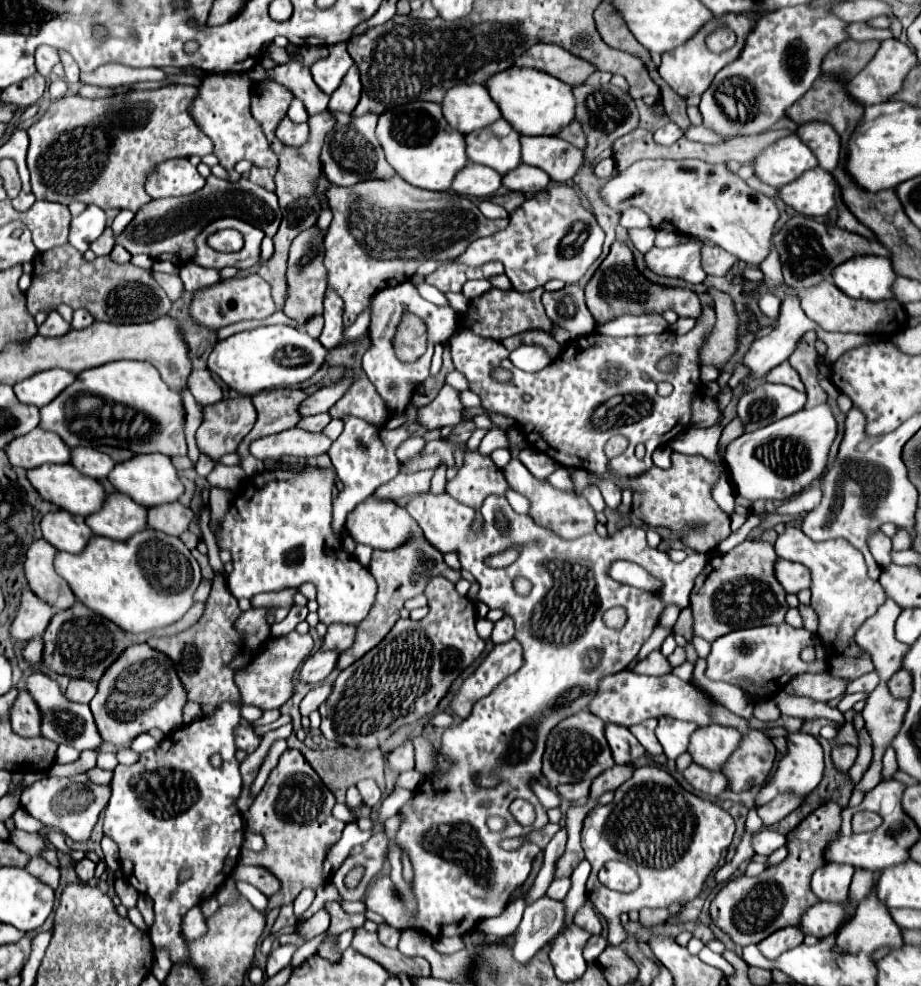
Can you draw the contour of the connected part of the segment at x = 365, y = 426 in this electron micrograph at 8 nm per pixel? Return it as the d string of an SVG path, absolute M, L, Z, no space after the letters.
M343 415L341 421L345 423L345 429L341 437L331 445L331 463L337 471L337 477L343 481L343 491L333 499L333 533L335 537L345 535L345 517L353 507L361 501L365 501L375 489L387 481L391 481L399 473L399 459L395 457L395 449L409 437L409 433L403 427L397 429L375 429L367 421L361 421L353 415Z

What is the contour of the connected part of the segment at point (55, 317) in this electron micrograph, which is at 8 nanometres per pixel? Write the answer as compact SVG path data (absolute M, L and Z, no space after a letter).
M49 313L49 317L45 319L45 323L39 327L39 335L47 335L47 337L57 337L63 335L65 331L69 331L71 325L59 315L59 313Z

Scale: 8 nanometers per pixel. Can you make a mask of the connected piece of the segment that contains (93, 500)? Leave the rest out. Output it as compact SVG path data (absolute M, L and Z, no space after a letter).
M65 463L65 465L41 465L35 469L29 469L27 479L41 493L41 497L45 497L45 501L49 501L49 503L53 503L69 513L77 513L81 517L87 517L89 513L99 511L103 505L103 499L105 499L105 489L95 479L85 477L83 473L77 473L77 469L73 469L73 465L69 465L69 463Z

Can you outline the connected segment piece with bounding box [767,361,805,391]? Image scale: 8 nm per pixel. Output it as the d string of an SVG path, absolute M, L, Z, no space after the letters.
M785 361L779 367L775 367L773 371L769 371L767 373L767 381L769 383L783 383L783 385L789 385L793 389L805 391L805 387L803 387L803 383L799 379L799 373L789 365L789 361Z

